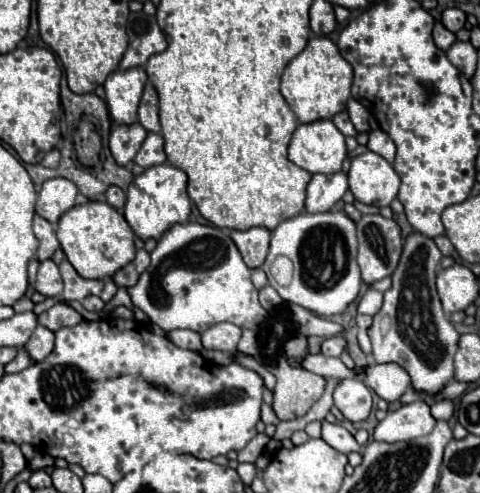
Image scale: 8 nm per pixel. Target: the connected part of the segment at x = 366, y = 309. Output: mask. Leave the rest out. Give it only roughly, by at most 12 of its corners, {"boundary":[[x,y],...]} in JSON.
{"boundary":[[368,289],[358,313],[376,315],[382,305],[382,293]]}

